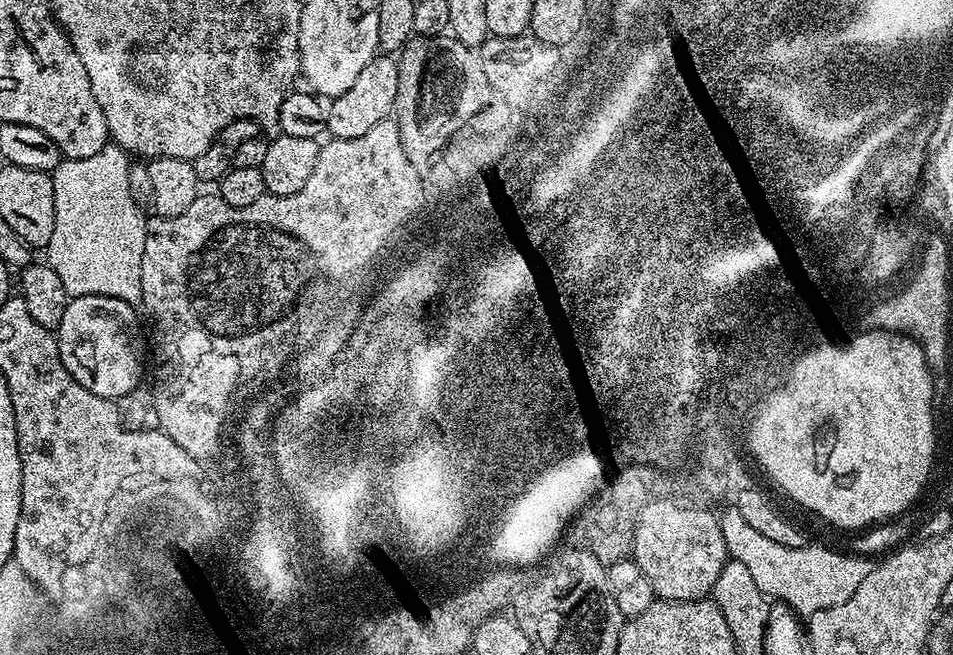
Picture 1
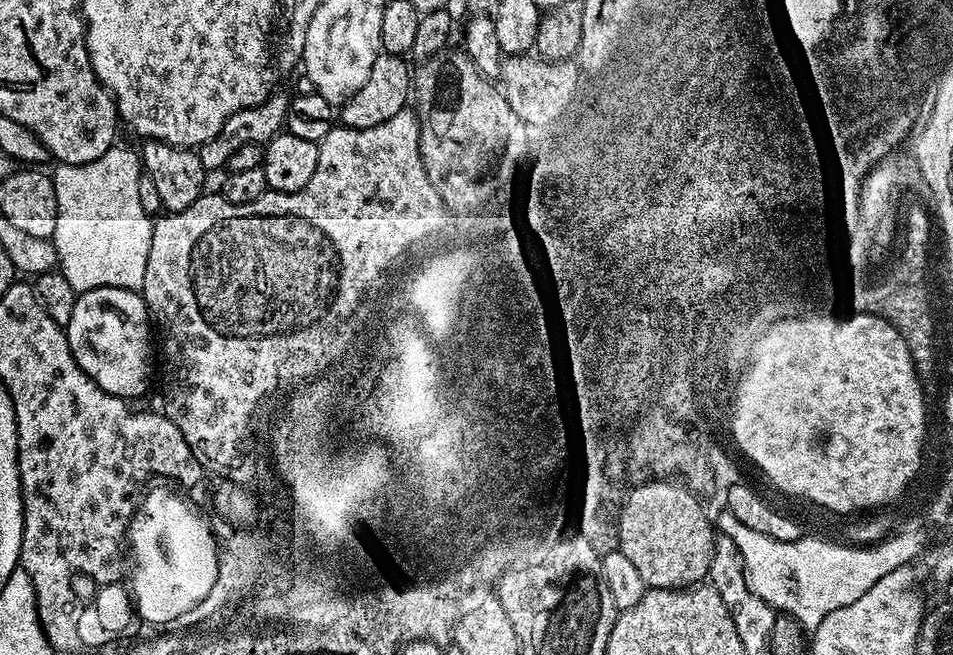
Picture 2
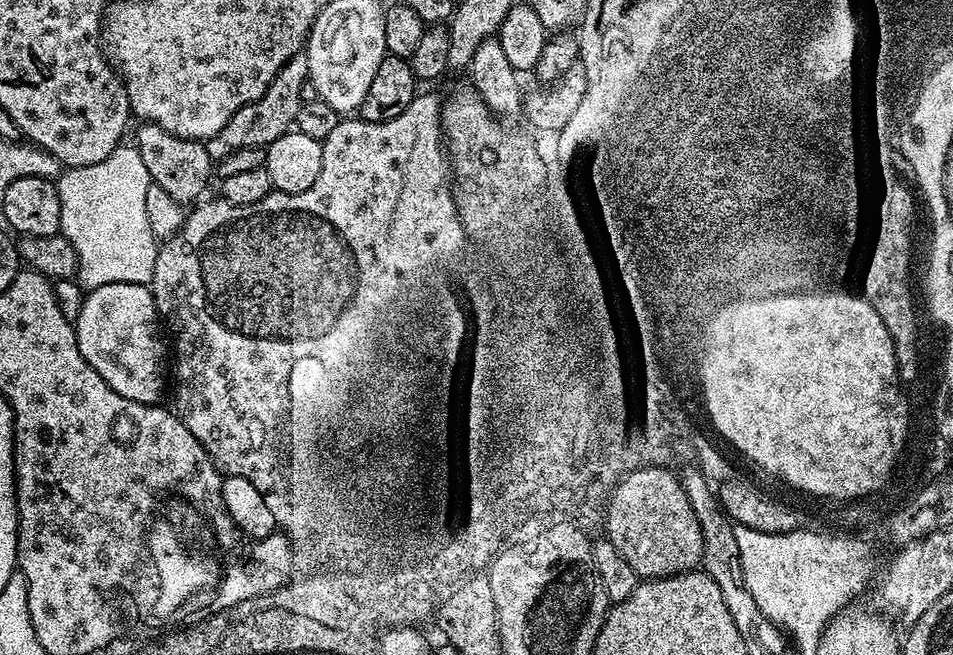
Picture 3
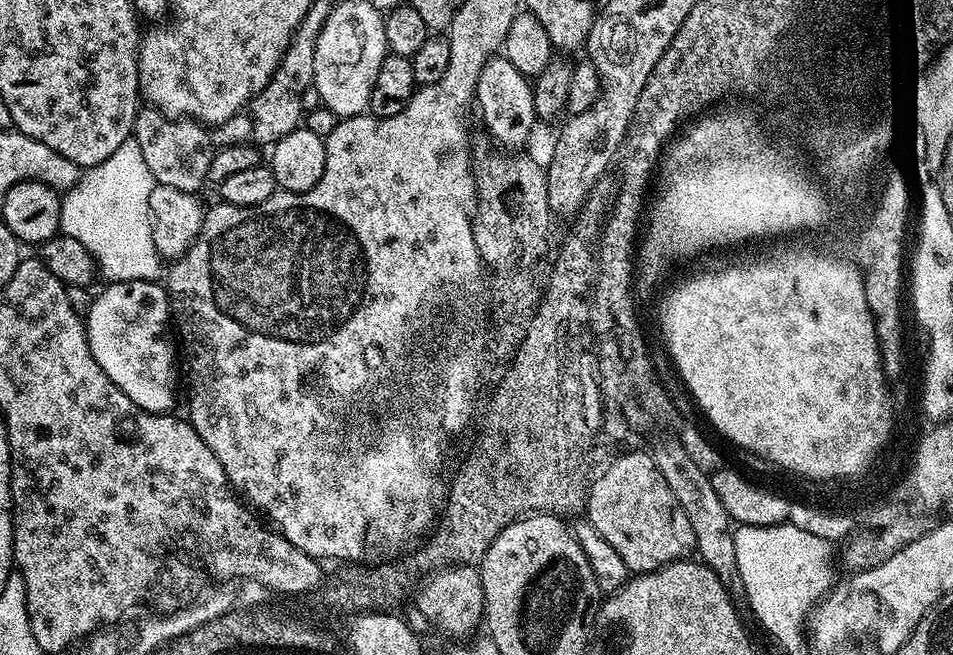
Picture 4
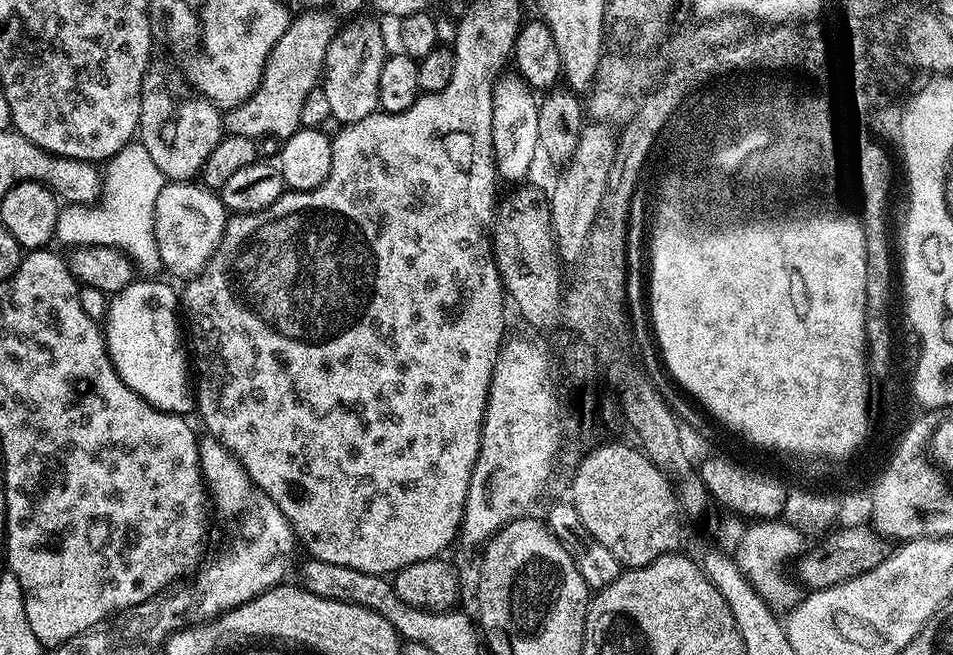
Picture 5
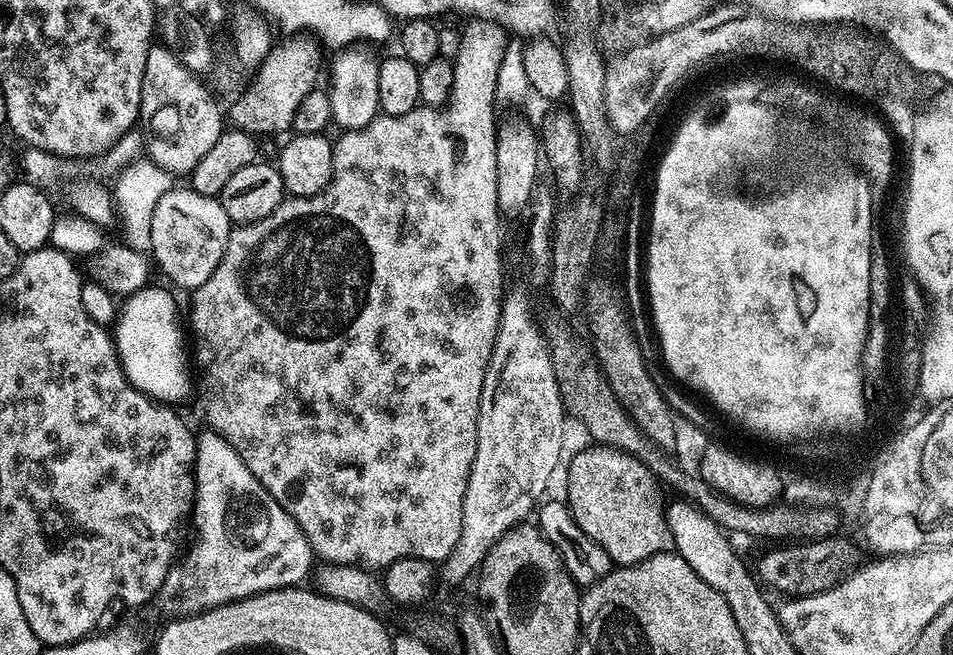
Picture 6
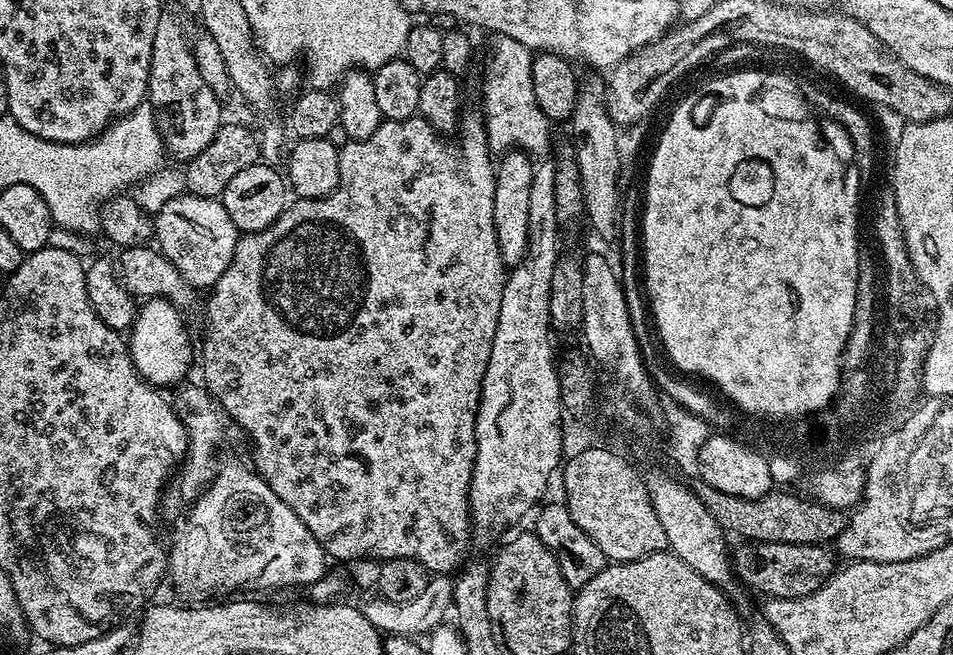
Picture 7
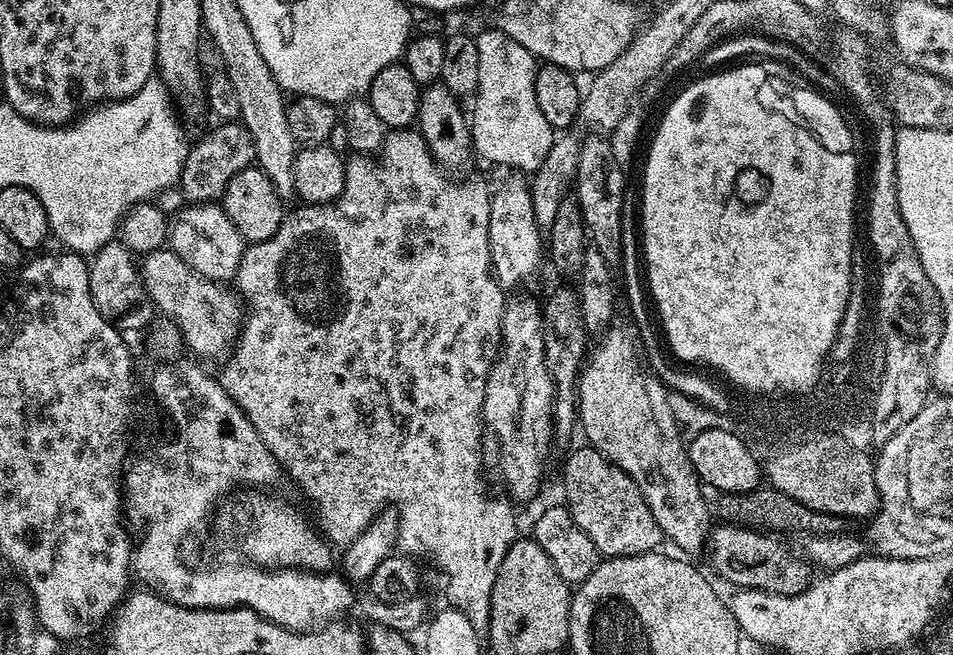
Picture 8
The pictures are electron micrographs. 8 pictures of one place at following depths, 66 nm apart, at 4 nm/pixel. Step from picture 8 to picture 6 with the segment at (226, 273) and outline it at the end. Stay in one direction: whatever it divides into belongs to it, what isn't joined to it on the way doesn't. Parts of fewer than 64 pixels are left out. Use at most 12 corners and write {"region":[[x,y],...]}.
{"region":[[174,186],[152,211],[150,252],[195,290],[231,229],[219,199]]}

